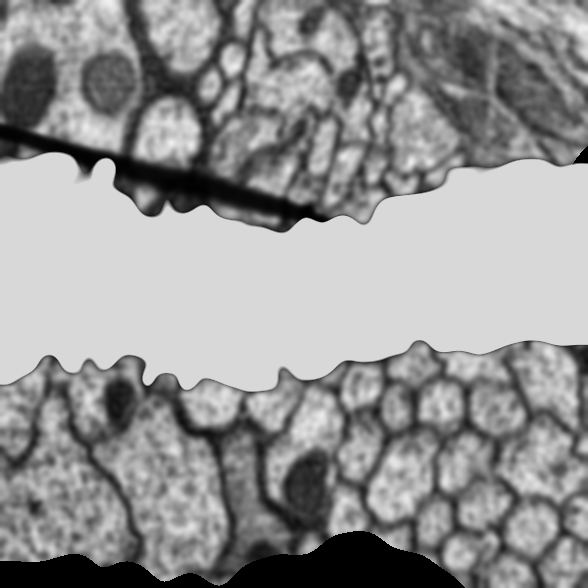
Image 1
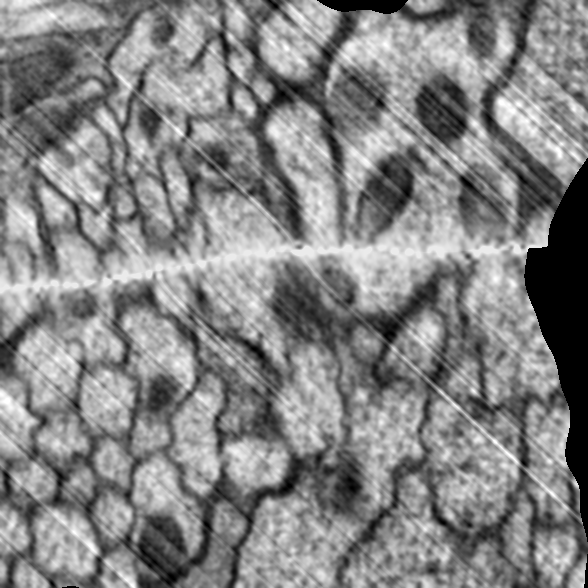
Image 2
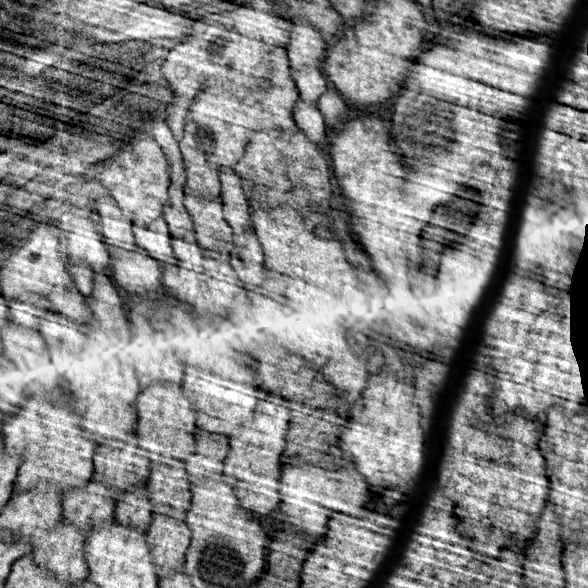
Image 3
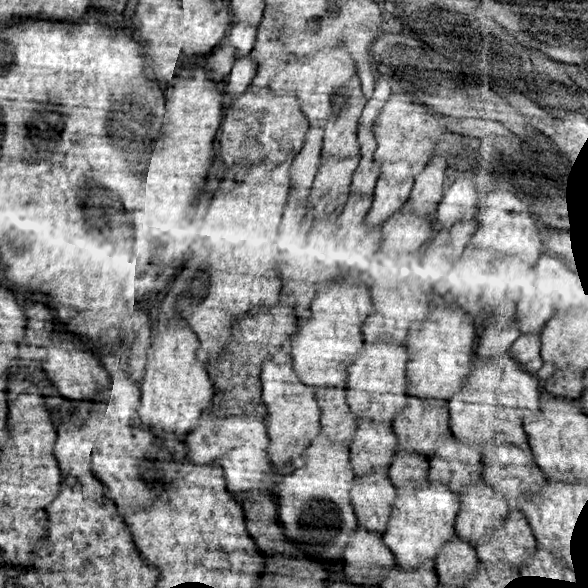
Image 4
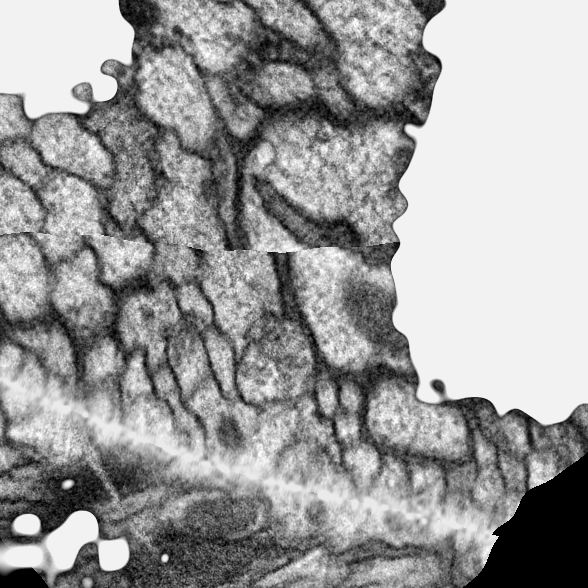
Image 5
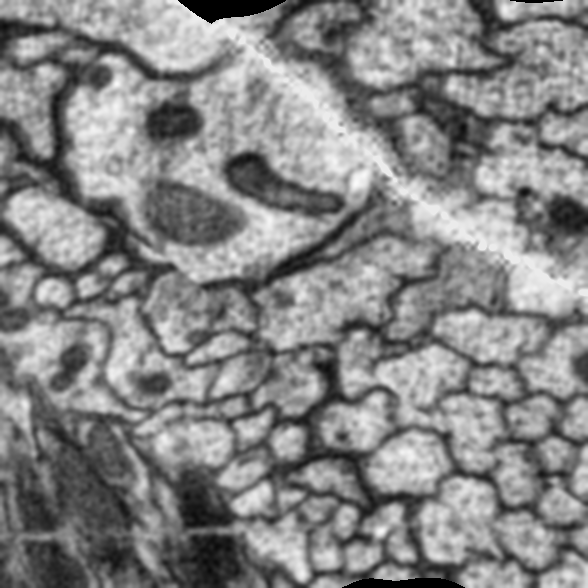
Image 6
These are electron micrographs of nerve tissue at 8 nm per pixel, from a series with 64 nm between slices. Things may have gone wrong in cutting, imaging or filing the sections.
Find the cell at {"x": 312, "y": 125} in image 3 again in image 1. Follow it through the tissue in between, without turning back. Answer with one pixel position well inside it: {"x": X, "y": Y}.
{"x": 232, "y": 96}

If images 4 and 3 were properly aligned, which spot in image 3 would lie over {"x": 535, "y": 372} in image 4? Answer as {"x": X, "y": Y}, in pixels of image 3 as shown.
{"x": 5, "y": 417}

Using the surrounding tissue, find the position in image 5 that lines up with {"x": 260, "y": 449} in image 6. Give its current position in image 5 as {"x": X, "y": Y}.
{"x": 113, "y": 382}

